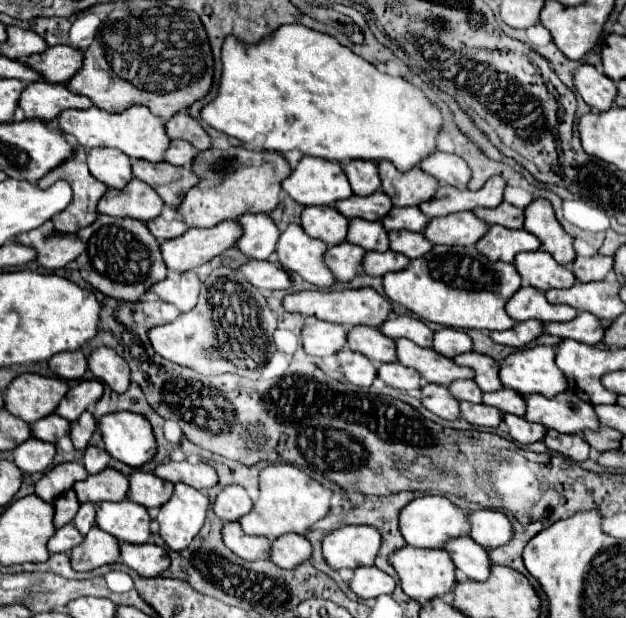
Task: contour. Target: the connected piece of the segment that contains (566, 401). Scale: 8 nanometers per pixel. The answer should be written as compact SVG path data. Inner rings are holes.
M571 389L561 395L547 399L543 395L527 397L527 421L541 423L547 429L555 429L559 433L577 433L581 435L585 429L597 429L599 419L593 411L593 405L579 399Z

